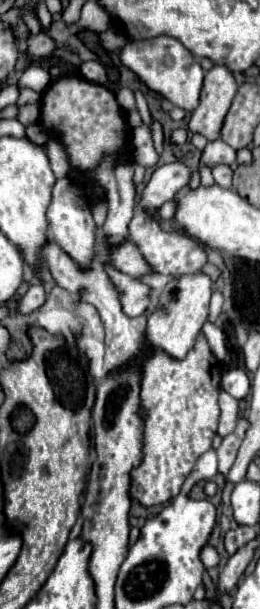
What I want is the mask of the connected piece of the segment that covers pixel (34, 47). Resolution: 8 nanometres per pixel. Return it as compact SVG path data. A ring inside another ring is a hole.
M28 32L26 44L28 44L28 52L30 52L34 58L48 58L48 56L52 54L52 50L56 48L54 40L52 40L50 36L46 36L44 32L38 32L38 34Z

